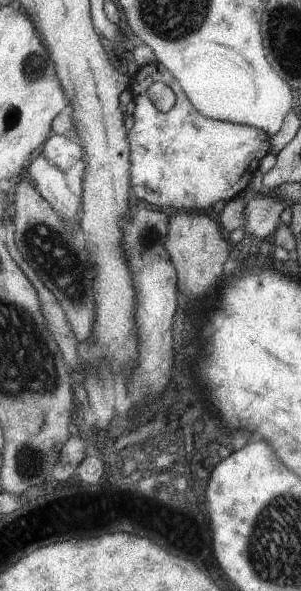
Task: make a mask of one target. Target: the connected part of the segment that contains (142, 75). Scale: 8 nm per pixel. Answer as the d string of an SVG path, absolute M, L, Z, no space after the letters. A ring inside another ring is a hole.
M151 63L139 68L139 70L132 77L132 81L129 85L129 92L132 94L132 100L135 102L135 112L133 118L135 118L135 124L133 128L129 130L129 144L132 144L132 186L135 197L138 197L141 201L148 202L153 206L159 206L159 208L173 208L173 210L180 210L185 212L206 212L209 208L215 209L215 204L219 201L229 201L231 198L236 199L237 194L242 194L243 190L247 188L247 184L251 182L257 166L261 165L263 156L268 155L272 151L272 138L265 133L262 129L253 128L253 126L243 126L241 124L233 124L231 122L217 121L209 119L203 116L197 109L196 106L189 101L187 94L184 92L184 88L180 85L180 82L160 63ZM156 81L163 81L169 87L171 87L171 93L175 96L175 103L173 108L169 112L163 113L157 110L153 105L153 102L149 99L148 88L153 85Z

